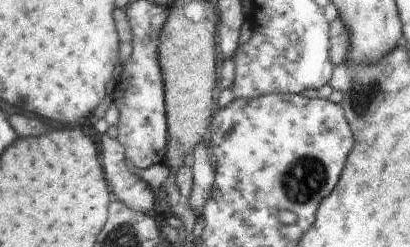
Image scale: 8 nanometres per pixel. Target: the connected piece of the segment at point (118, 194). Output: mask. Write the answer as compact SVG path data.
M105 133L100 148L100 162L114 200L123 202L129 209L153 213L155 193L145 180L130 171L119 140Z

